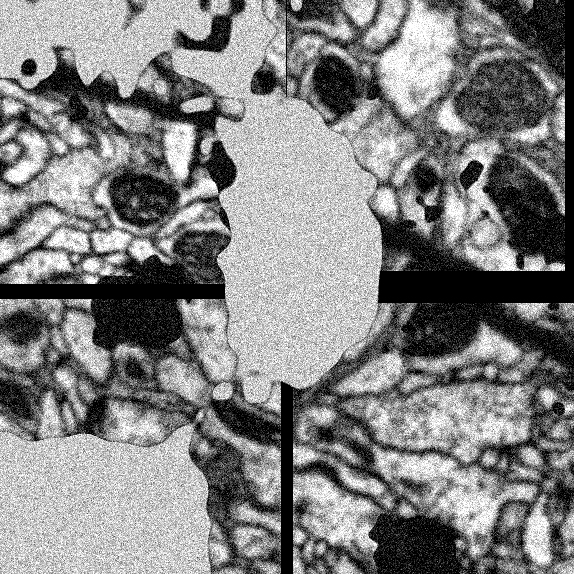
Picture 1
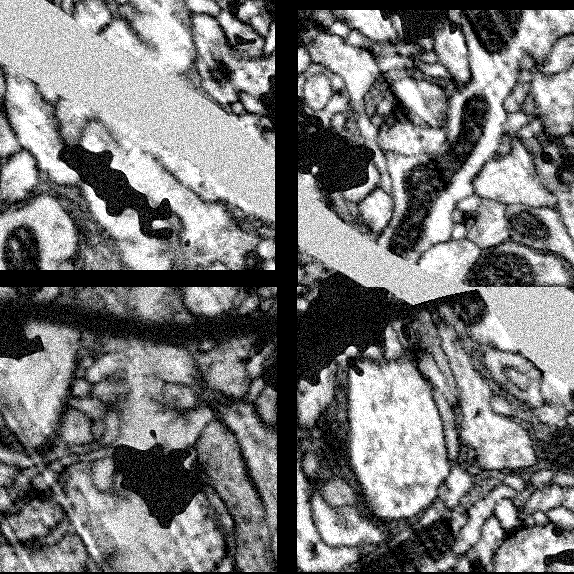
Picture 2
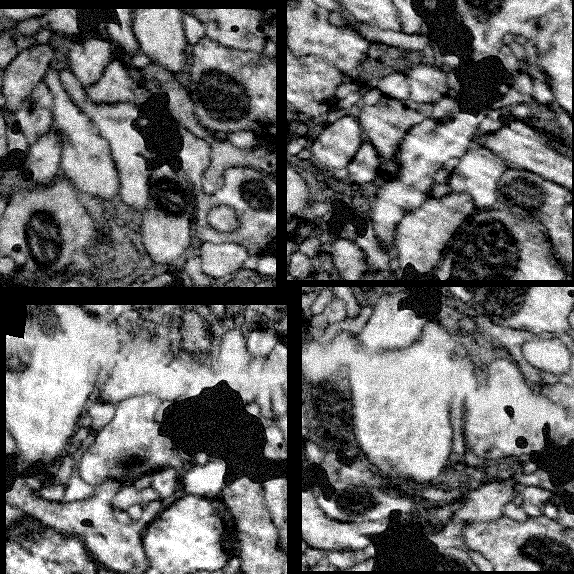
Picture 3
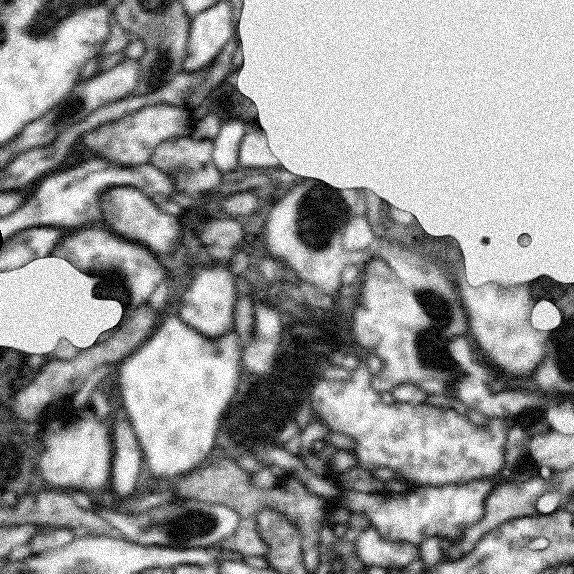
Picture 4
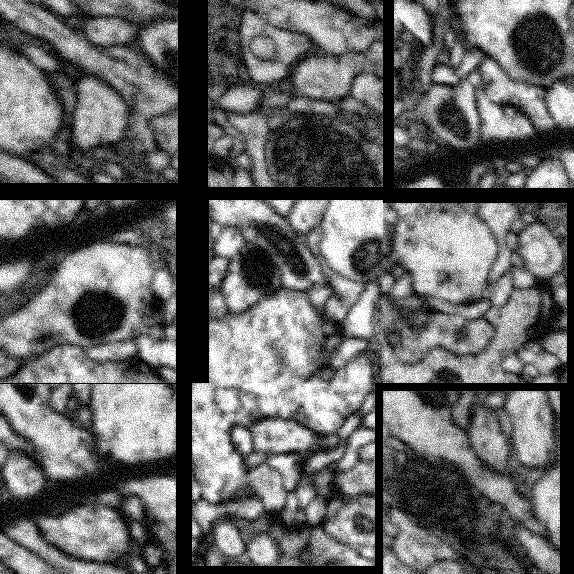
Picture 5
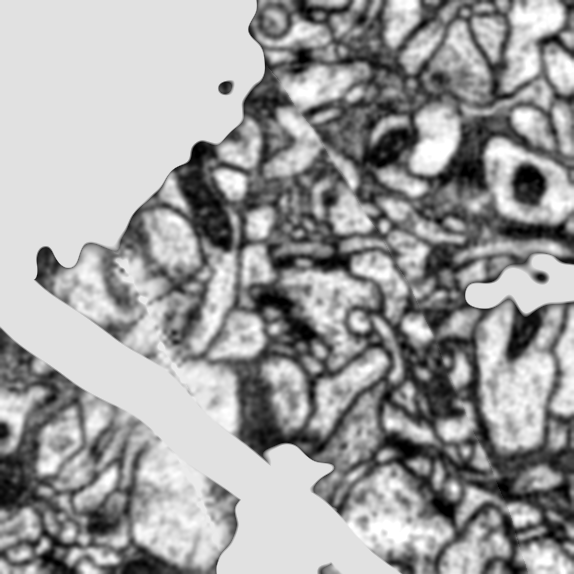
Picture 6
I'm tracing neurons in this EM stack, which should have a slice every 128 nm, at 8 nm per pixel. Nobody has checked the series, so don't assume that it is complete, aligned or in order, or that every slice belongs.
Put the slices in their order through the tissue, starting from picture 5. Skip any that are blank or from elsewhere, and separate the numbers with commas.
5, 1, 4, 3, 2, 6

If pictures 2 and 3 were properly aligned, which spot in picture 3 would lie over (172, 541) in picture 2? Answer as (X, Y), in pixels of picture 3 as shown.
(182, 550)

